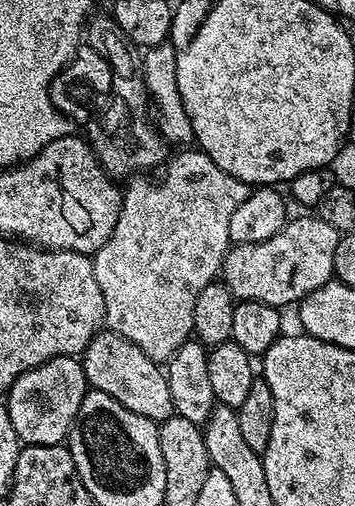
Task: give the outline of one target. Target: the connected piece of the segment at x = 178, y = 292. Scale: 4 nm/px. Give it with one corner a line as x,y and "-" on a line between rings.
177,151
180,152
165,165
157,179
140,173
127,180
128,188
125,186
122,191
114,233
110,233
106,245
96,251
92,264
98,277
98,289
102,289
107,326
157,361
171,359
180,346
189,342
193,334
194,301
198,301
198,293
221,274
224,254
230,246
230,213
246,201
250,190
249,184
218,169
205,151

